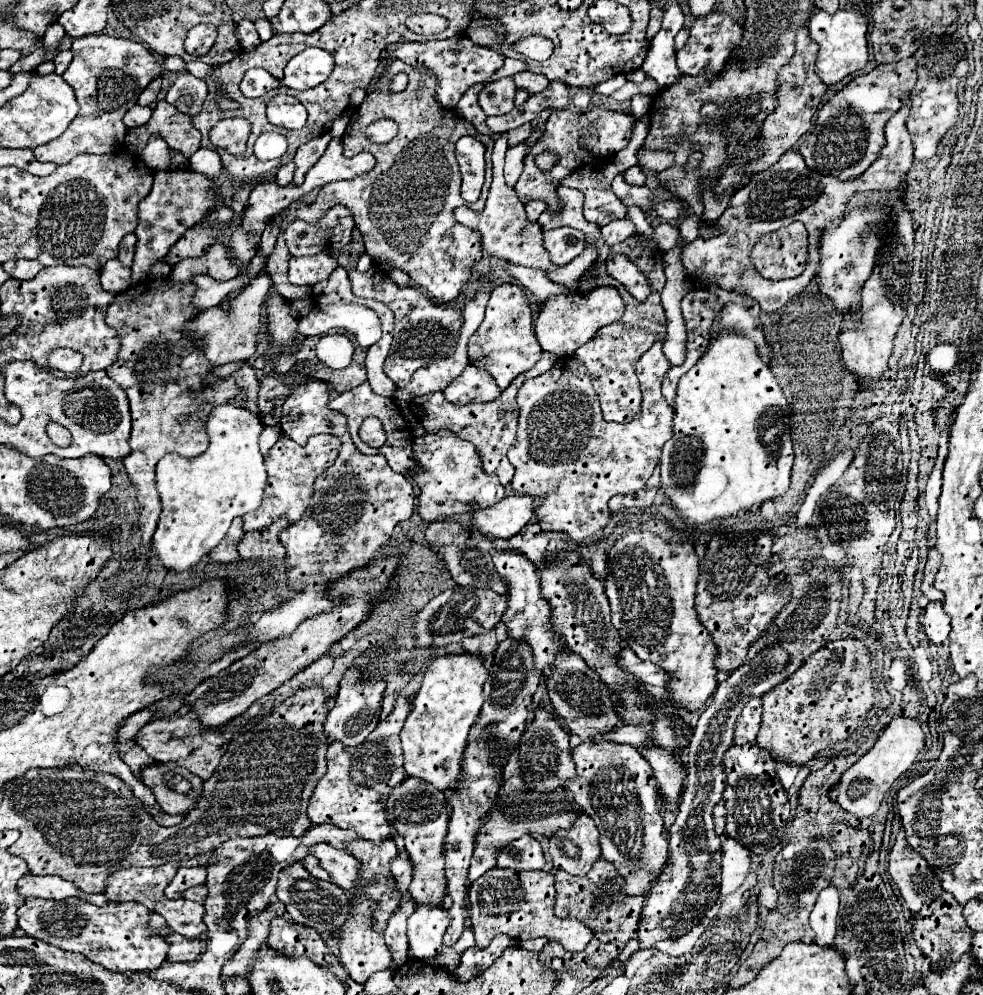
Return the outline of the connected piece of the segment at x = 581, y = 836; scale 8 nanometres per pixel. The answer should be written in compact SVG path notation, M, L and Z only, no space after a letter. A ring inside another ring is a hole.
M580 812L572 828L560 830L556 836L548 838L548 852L554 868L566 870L574 876L584 876L592 862L600 858L598 828L592 818Z

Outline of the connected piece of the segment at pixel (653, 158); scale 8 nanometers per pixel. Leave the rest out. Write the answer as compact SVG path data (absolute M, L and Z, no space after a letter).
M640 148L638 150L638 160L640 160L640 166L650 170L650 172L660 172L664 168L668 168L672 164L672 154L670 152L652 152L652 150L644 150Z

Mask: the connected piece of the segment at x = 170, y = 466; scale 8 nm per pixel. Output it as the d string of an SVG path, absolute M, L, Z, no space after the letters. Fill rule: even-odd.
M232 404L216 406L206 422L210 446L196 458L166 454L156 464L162 514L152 536L160 564L168 572L184 572L196 566L226 536L232 518L258 510L264 500L266 468L258 448L260 418Z

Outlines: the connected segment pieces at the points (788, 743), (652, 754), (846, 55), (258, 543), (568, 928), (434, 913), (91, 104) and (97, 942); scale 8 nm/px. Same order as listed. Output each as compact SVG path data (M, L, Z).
M866 636L866 644L856 642L860 640L850 642L852 656L860 658L848 658L848 654L812 654L812 658L808 658L786 682L762 696L764 712L758 732L760 748L768 750L776 760L806 764L816 752L848 738L848 734L864 722L874 704L876 682L888 680L894 662L894 646L900 646L900 642L884 642L884 658L882 654L878 656L878 636Z
M644 748L642 756L650 762L654 776L660 784L660 792L664 796L666 802L666 812L676 812L678 804L680 804L680 792L682 792L682 784L684 784L684 764L676 762L670 750L664 748Z
M816 10L814 16L810 18L808 28L812 40L820 46L818 60L816 60L816 74L826 86L838 84L848 74L854 74L866 66L868 62L868 42L866 42L868 18L866 16L854 10L838 10L832 16L826 14L824 10Z
M276 520L272 526L260 530L260 532L248 532L238 544L238 552L242 560L252 560L252 562L266 562L266 564L278 564L284 560L286 550L280 544L278 536L284 532L288 526L288 520Z
M492 868L484 876L480 876L470 888L470 920L476 936L476 946L486 948L490 940L498 934L506 934L514 940L532 940L532 938L548 938L558 942L568 952L578 952L588 946L592 940L592 932L580 924L580 920L564 920L554 914L554 876L544 870L500 870Z
M418 904L408 918L408 950L412 958L432 960L442 950L442 936L448 928L448 910L438 904Z
M106 34L76 38L72 44L72 54L74 60L70 62L62 78L74 88L80 112L62 136L34 150L34 156L40 162L68 164L80 154L112 154L120 150L128 132L122 116L136 104L140 92L162 72L156 56L146 50L144 44L124 38L112 38Z
M26 898L18 908L18 926L32 938L44 940L60 950L70 950L102 964L114 972L150 972L162 966L168 942L148 932L150 910L140 902L122 902L108 906L92 906L80 898L42 900Z

